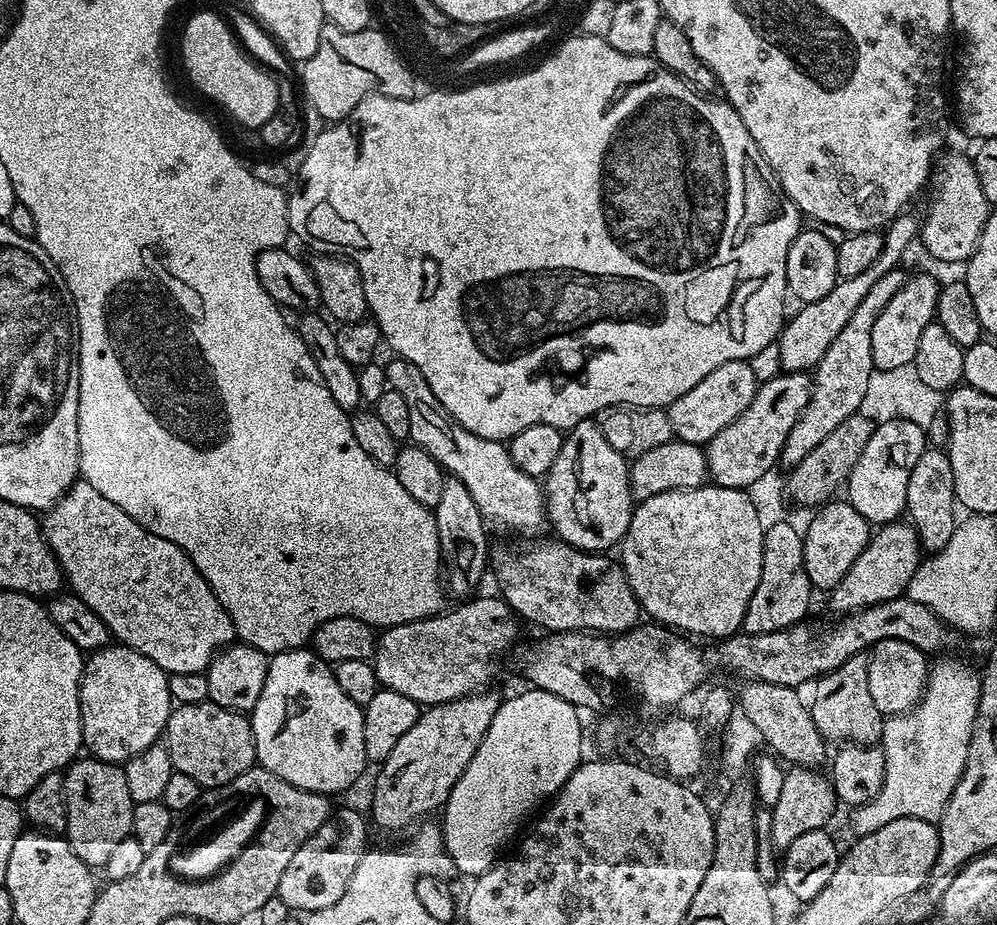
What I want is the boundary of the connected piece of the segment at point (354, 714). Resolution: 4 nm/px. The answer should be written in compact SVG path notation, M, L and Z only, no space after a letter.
M311 647L291 648L288 652L277 652L268 661L266 686L254 710L250 713L256 764L278 774L290 786L298 786L311 792L344 792L364 772L369 763L364 741L364 710L338 686L333 665L323 660Z

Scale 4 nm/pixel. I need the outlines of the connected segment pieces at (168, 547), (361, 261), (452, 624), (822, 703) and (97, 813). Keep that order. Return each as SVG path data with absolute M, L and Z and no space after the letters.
M77 479L68 493L43 513L42 531L60 563L71 595L86 602L119 643L138 654L146 654L162 671L169 674L204 672L213 656L237 639L230 614L220 605L188 555L174 542L149 534L130 514L118 510L110 498L102 498L90 482Z
M575 34L575 35L576 35L576 36L572 36L572 37L570 37L570 38L569 38L569 40L568 40L568 41L566 41L566 42L565 42L565 44L564 44L564 45L562 45L562 46L561 46L561 48L560 48L560 49L558 49L558 50L557 50L557 52L556 52L556 53L554 53L554 54L553 54L553 56L552 56L552 57L550 57L550 58L549 58L549 60L544 60L544 61L542 61L542 62L541 62L541 64L540 64L540 65L538 65L538 66L537 66L537 68L532 68L532 69L530 69L530 70L529 70L529 72L524 72L524 73L522 73L522 74L521 74L521 76L512 76L512 77L510 77L510 78L509 78L509 80L496 80L496 81L494 81L494 82L493 82L493 84L476 84L476 85L474 85L474 86L473 86L473 88L464 88L464 89L462 89L462 90L461 90L461 92L452 92L452 90L445 90L445 91L438 91L438 92L434 92L434 93L430 93L430 94L426 94L426 95L425 95L425 96L424 96L424 97L415 97L415 98L414 98L414 99L413 99L413 100L399 100L399 99L398 99L398 98L390 98L390 97L389 97L389 96L367 96L367 97L366 97L366 98L362 98L362 102L358 102L358 106L354 106L354 110L353 110L353 111L352 111L352 113L350 113L350 114L349 114L349 115L348 115L348 117L347 117L347 118L345 118L345 119L342 119L342 120L338 120L338 121L335 121L335 122L332 122L332 123L329 123L329 124L328 124L328 125L327 125L327 127L325 127L325 128L328 128L328 129L326 129L326 130L325 130L325 132L320 132L320 133L318 133L318 134L317 134L317 136L316 136L316 137L314 137L314 138L313 138L313 140L312 140L312 145L310 145L310 146L309 146L309 148L308 148L308 153L306 153L306 154L305 154L305 156L304 156L304 161L302 161L302 162L301 162L301 164L300 164L300 174L299 174L299 170L298 170L298 179L297 179L297 180L296 180L296 181L295 181L295 184L294 184L294 187L293 187L293 188L292 188L292 189L291 189L291 192L290 192L290 195L289 195L289 196L288 196L288 231L289 231L289 233L291 233L291 235L292 235L292 236L293 236L293 237L295 237L295 236L297 236L297 238L298 238L298 239L300 239L300 240L313 240L313 242L314 242L314 243L316 243L316 249L315 249L315 251L316 251L316 252L317 252L317 253L320 253L320 254L331 254L331 255L333 255L333 256L342 256L342 257L344 257L344 259L345 259L345 260L350 260L350 261L352 261L352 263L353 263L353 264L355 264L355 265L356 265L356 269L357 269L357 270L359 270L359 272L360 272L360 277L361 277L361 278L362 278L362 286L363 286L363 287L364 287L364 293L365 293L365 294L366 294L366 302L367 302L367 303L368 303L368 312L369 312L369 313L370 313L370 316L371 316L371 319L373 319L373 320L375 320L375 321L376 321L376 324L377 324L377 326L378 326L378 327L379 327L379 328L380 328L380 335L381 335L381 337L382 337L382 340L383 340L383 343L384 343L384 344L385 344L385 345L387 345L387 344L389 344L389 346L390 346L390 347L392 347L392 348L393 348L393 350L394 350L394 351L396 351L396 352L393 352L393 353L395 353L395 355L396 355L396 356L397 356L397 357L399 357L399 359L401 359L401 360L408 360L408 361L410 361L410 363L411 363L411 364L413 364L413 365L414 365L414 366L418 366L418 370L422 370L422 378L426 378L426 382L427 382L427 383L428 383L428 385L429 385L429 386L430 386L430 390L434 390L434 398L438 398L438 402L442 402L442 406L443 406L443 407L444 407L444 408L445 408L445 409L446 409L446 410L447 410L447 412L449 412L449 414L451 414L451 415L452 415L452 419L453 419L453 421L455 421L455 423L456 423L456 424L457 424L457 425L459 425L459 427L462 427L462 428L465 428L465 429L466 429L466 430L470 430L470 434L478 434L478 438L486 438L486 439L487 439L487 440L498 440L498 441L501 441L501 442L507 442L507 441L509 441L509 440L511 440L511 438L512 438L512 436L513 436L513 435L514 435L514 434L518 434L518 433L519 433L519 432L521 432L521 431L522 431L522 430L526 430L526 426L534 426L534 425L535 425L535 424L549 424L549 425L550 425L550 426L554 426L554 427L555 427L555 428L558 428L558 429L561 429L561 430L567 430L567 429L569 429L569 428L572 428L572 427L573 427L573 426L574 426L574 425L575 425L575 424L577 424L577 423L578 423L578 422L582 422L582 421L583 421L583 420L586 420L586 419L589 419L589 418L592 418L592 417L595 417L595 415L596 415L596 413L597 413L597 412L600 412L600 411L602 411L602 410L603 410L603 408L615 408L615 407L617 407L617 406L631 406L631 407L633 407L633 408L637 408L637 407L638 407L638 406L646 406L646 407L647 407L647 408L663 408L663 409L667 409L667 407L668 407L668 405L669 405L669 404L672 404L672 403L673 403L673 402L674 402L674 401L676 401L676 400L677 400L677 399L678 399L678 398L682 398L682 394L686 394L686 390L691 390L691 388L693 388L693 387L694 387L694 386L698 386L698 382L702 382L702 378L706 378L706 374L710 374L710 370L718 370L718 366L726 366L726 362L730 362L730 361L731 361L731 360L747 360L747 361L749 361L749 360L750 360L750 359L751 359L751 357L752 357L752 356L754 356L754 355L756 355L756 354L758 354L758 352L759 352L759 351L760 351L760 350L762 350L762 349L763 349L763 348L764 348L764 347L766 347L766 346L770 346L770 345L771 345L771 344L772 344L772 343L774 343L774 341L775 341L775 340L776 340L776 339L777 339L777 337L779 337L779 334L780 334L780 329L781 329L781 328L783 328L783 327L784 327L784 325L785 325L785 323L786 323L786 311L785 311L785 312L784 312L784 299L786 299L786 298L787 298L787 299L789 299L789 296L790 296L790 293L789 293L789 291L788 291L788 283L787 283L787 282L786 282L786 254L790 254L790 246L791 246L791 245L792 245L792 243L793 243L793 242L794 242L794 238L795 238L795 237L796 237L796 235L797 235L797 234L799 234L799 233L800 233L800 231L801 231L801 230L802 230L802 224L800 224L800 220L801 220L801 221L802 221L802 213L800 213L800 211L799 211L799 210L797 210L797 209L796 209L796 204L795 204L795 202L793 202L793 200L791 200L791 198L789 198L789 197L788 197L788 196L787 196L787 195L786 195L786 194L785 194L785 192L784 192L784 190L783 190L783 188L781 188L781 187L780 187L780 185L779 185L779 184L777 184L777 183L776 183L776 177L775 177L775 176L773 176L773 175L772 175L772 168L771 168L771 166L769 166L769 165L768 165L768 163L767 163L767 162L766 162L766 158L765 158L765 157L764 157L764 155L763 155L763 154L762 154L762 150L758 150L758 142L754 142L754 138L750 138L750 130L746 130L746 125L745 125L745 124L743 124L743 122L742 122L742 118L738 118L738 114L737 114L737 113L736 113L736 112L735 112L735 111L734 111L734 109L732 109L732 105L731 105L731 104L729 104L729 103L727 103L727 102L721 102L721 101L720 101L720 100L719 100L719 99L717 99L717 100L718 100L718 101L716 101L716 100L712 100L712 99L716 99L716 98L709 98L709 97L708 97L708 96L707 96L707 95L704 95L704 94L701 94L701 93L699 93L699 92L697 92L697 91L696 91L696 89L695 89L695 88L693 88L693 87L692 87L692 85L691 85L691 84L687 84L687 82L686 82L686 81L685 81L685 80L681 80L681 79L680 79L680 77L679 77L679 76L675 76L675 74L673 74L673 72L671 72L671 71L670 71L670 70L666 70L666 66L662 66L662 65L661 65L661 64L660 64L660 63L659 63L659 62L658 62L658 61L656 61L656 57L655 57L655 56L653 56L653 55L650 55L650 56L635 56L635 55L634 55L634 54L622 54L622 50L614 50L614 46L610 46L610 45L609 45L609 44L608 44L608 41L607 41L607 39L605 39L605 37L602 37L602 36L586 36L586 35L583 35L583 34Z
M499 595L479 596L465 599L457 603L460 604L457 608L449 607L434 616L383 629L376 637L376 651L372 653L370 661L381 689L389 688L398 694L406 694L406 698L421 706L445 704L485 691L491 685L488 683L496 676L496 663L499 662L500 655L517 643L516 635L519 634L521 625L512 607Z
M861 654L854 658L846 658L838 670L828 672L815 681L814 687L824 692L816 701L811 701L812 717L823 734L825 741L851 742L876 746L884 738L884 722L886 717L874 706L874 698L870 695L870 678L868 677L868 658Z
M77 758L63 769L65 828L62 831L70 850L93 870L103 869L110 853L122 838L132 835L132 809L126 774L118 764L107 764L95 758Z

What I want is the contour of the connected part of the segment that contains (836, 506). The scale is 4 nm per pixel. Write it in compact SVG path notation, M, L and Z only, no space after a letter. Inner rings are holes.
M836 498L823 505L815 513L816 517L803 529L804 538L804 573L810 578L813 589L831 590L846 578L850 566L862 554L870 539L870 525L847 499Z

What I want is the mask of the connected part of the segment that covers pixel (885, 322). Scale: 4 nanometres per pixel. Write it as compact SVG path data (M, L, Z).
M909 275L905 279L902 290L898 290L898 294L886 302L886 310L882 310L882 314L878 314L878 322L874 322L874 330L870 334L873 369L897 369L898 366L906 366L915 361L922 330L926 330L926 326L936 319L941 287L941 281L936 281L932 276Z

